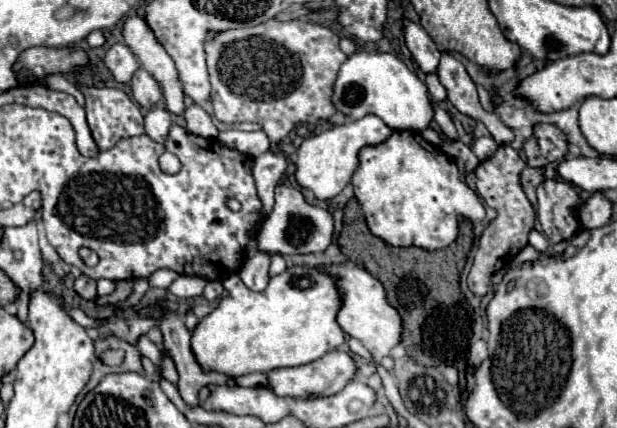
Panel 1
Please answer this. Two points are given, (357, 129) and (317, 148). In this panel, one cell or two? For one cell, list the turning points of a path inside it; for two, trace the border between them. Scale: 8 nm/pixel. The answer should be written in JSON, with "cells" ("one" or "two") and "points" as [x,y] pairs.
{"cells":"one","points":[[334,137]]}

